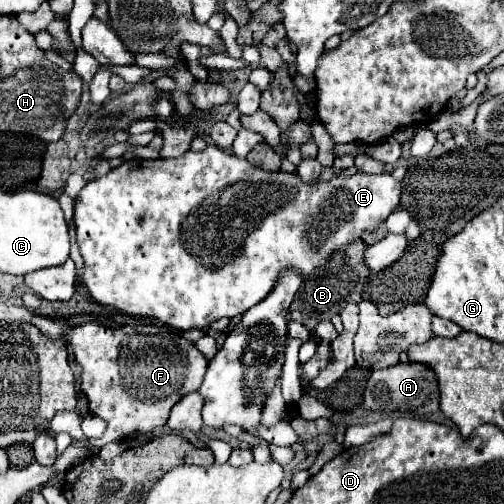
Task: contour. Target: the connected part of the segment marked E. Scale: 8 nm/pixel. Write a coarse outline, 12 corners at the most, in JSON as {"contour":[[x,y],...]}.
{"contour":[[129,159],[75,199],[77,281],[209,329],[399,207],[391,175]]}

